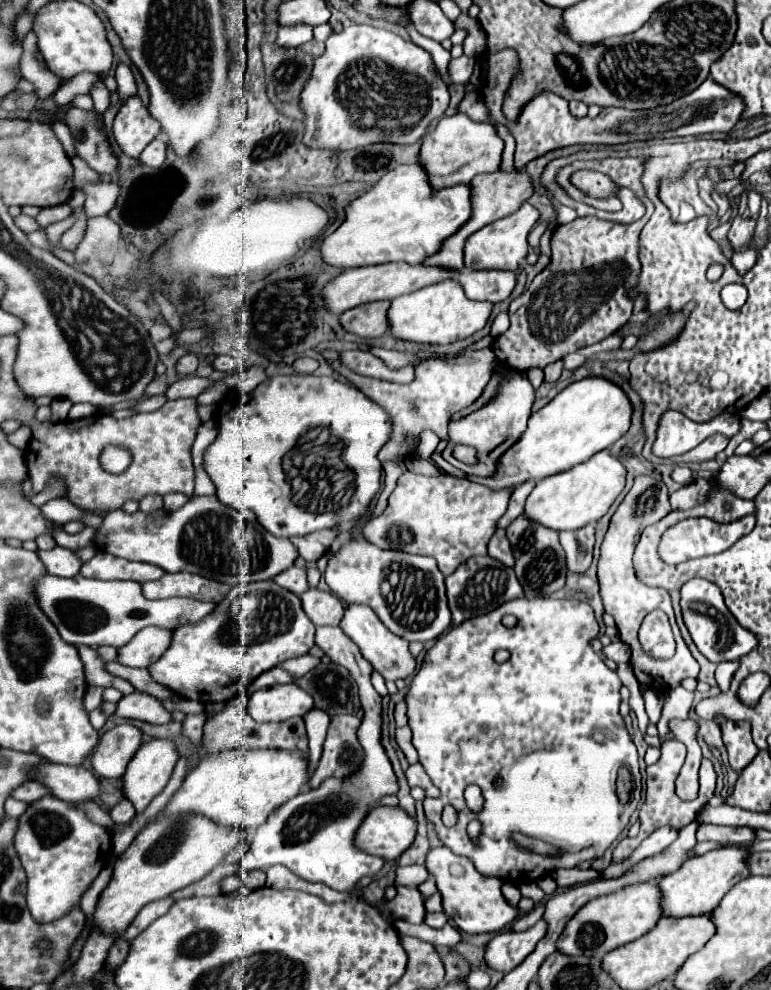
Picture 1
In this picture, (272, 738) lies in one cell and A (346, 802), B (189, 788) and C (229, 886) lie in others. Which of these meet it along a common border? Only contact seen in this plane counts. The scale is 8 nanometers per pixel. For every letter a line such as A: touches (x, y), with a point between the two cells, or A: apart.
A: apart
B: touches (258, 748)
C: apart

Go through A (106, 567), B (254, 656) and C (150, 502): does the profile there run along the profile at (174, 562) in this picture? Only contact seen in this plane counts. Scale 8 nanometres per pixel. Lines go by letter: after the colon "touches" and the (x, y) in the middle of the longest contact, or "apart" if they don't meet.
A: touches (134, 560)
B: touches (240, 583)
C: touches (149, 513)

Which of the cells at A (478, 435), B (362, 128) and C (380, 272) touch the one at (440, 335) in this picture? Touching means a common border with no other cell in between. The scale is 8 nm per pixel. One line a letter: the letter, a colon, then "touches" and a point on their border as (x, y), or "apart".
A: apart
B: apart
C: touches (423, 287)

